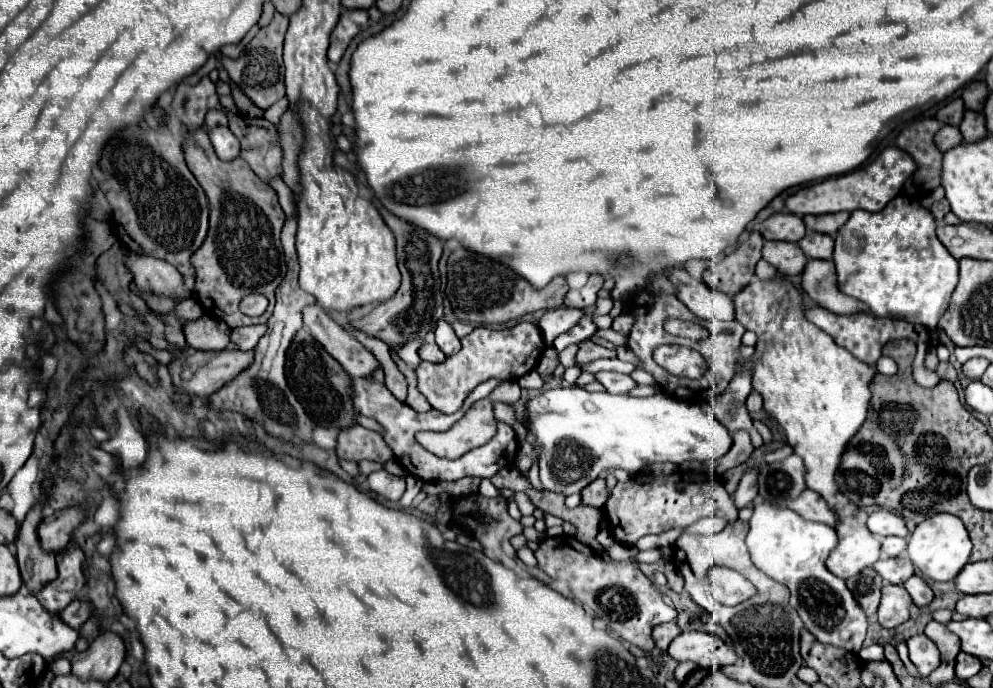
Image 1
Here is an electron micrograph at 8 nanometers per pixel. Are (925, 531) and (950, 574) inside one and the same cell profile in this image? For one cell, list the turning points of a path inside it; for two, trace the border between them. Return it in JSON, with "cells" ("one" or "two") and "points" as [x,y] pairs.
{"cells":"one","points":[[951,573]]}

